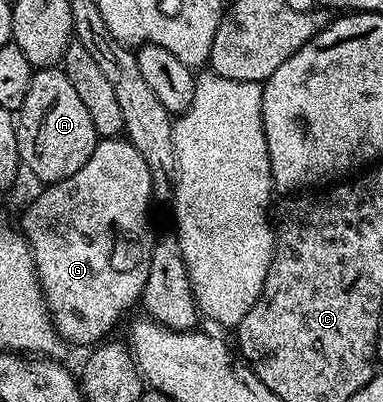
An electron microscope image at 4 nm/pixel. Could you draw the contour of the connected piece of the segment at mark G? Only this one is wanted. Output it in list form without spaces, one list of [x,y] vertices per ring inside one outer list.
[[[127,137],[100,138],[97,141],[94,152],[74,176],[70,176],[61,182],[54,182],[43,187],[44,191],[33,200],[28,206],[28,211],[24,214],[24,226],[22,233],[32,249],[32,259],[36,265],[36,275],[40,281],[40,287],[44,293],[44,302],[48,306],[48,314],[52,317],[52,322],[56,330],[60,333],[61,339],[65,343],[73,342],[76,346],[88,346],[99,343],[107,339],[108,334],[115,326],[116,321],[131,308],[140,302],[140,297],[146,284],[146,272],[150,272],[150,256],[154,245],[154,238],[148,235],[148,205],[153,205],[152,181],[150,180],[150,168],[146,168],[146,160],[142,160],[142,152],[134,148],[134,144],[128,142]]]

